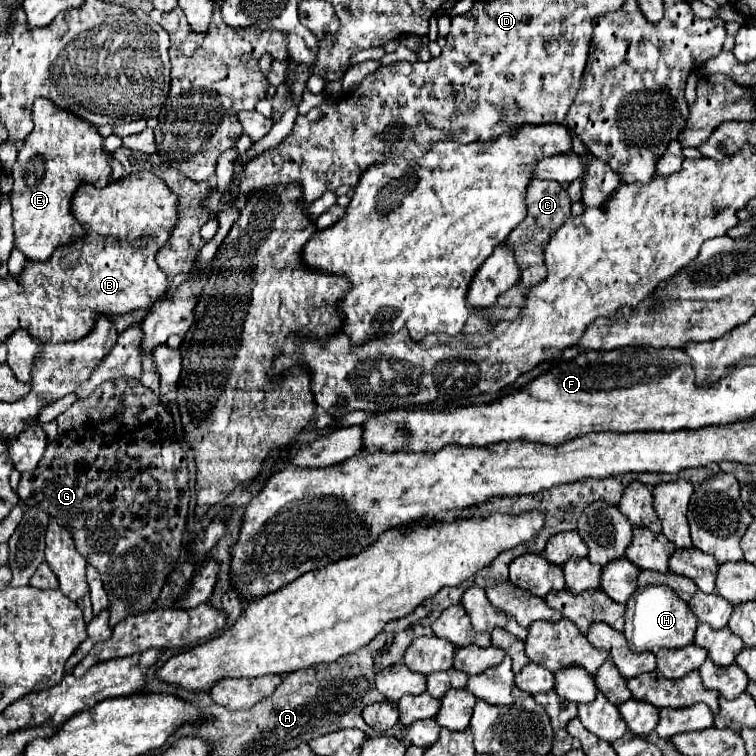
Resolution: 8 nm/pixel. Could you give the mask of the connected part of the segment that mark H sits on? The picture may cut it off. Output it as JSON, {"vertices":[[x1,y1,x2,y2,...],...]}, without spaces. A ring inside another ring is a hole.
{"vertices":[[647,585,633,593,625,603,625,639,631,651,651,651,657,653,659,649,679,649,693,643,697,617,691,613,689,605,681,601,671,589,663,589,663,585]]}

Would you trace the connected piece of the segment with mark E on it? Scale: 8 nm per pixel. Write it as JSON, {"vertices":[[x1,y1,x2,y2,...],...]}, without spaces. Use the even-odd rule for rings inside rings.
{"vertices":[[37,99,33,105,33,133,25,139,23,149,19,151,17,163,13,165,13,231,15,231,15,247,29,259,29,261,47,261,51,253,61,247,69,245,85,235,83,225,71,213,71,199,79,185,91,183,95,187,107,187,111,181,111,155,103,151,103,137,97,133,93,125,85,125,73,113,65,109,55,109,47,99]]}

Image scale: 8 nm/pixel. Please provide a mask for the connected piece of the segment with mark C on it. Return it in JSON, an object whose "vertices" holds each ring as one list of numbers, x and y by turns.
{"vertices":[[531,181,527,189,527,217,523,223,519,223,517,229,511,231,505,243,511,245,517,263,521,267,521,283,523,285,535,285,539,279,545,277,547,267,543,267,543,245,547,245,547,237,551,237,551,231,559,229,563,221,571,217,571,199,563,185,557,181]]}

